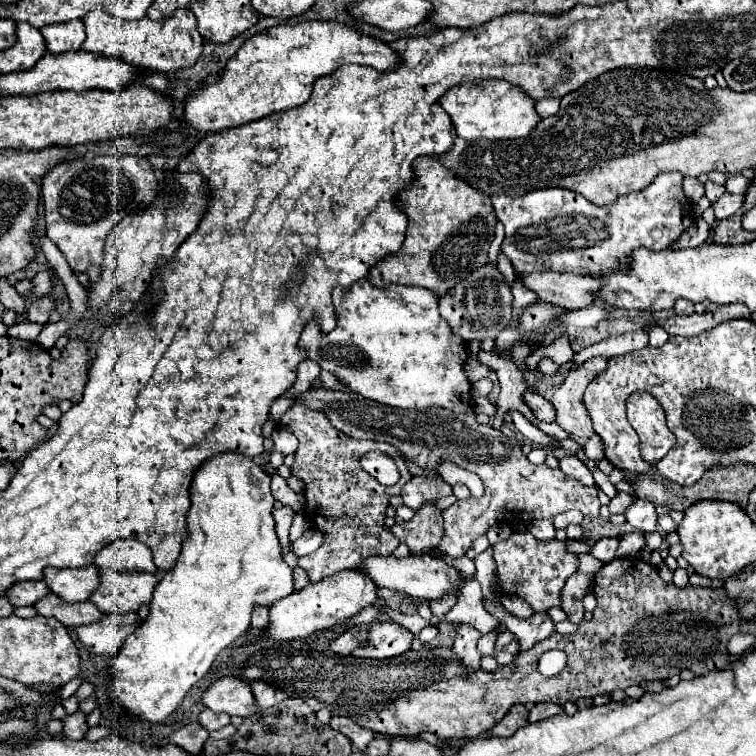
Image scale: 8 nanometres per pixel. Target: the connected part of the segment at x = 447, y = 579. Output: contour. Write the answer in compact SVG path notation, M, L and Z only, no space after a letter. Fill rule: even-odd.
M411 554L405 558L369 556L363 564L357 566L357 570L371 576L375 586L379 586L379 588L389 588L389 590L395 590L399 594L407 594L407 596L413 596L419 600L437 600L447 592L457 594L457 586L465 584L459 570L455 570L447 562L433 558L429 554Z

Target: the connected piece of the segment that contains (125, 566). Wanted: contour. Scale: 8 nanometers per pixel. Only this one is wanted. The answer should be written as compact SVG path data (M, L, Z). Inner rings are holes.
M115 540L95 556L97 568L113 568L119 572L157 572L149 546L139 540Z

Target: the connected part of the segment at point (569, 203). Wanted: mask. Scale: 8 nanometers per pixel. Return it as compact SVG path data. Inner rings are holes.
M677 172L659 174L647 188L621 196L615 200L615 204L607 206L595 206L585 196L579 196L565 188L541 188L527 192L527 196L493 196L491 200L497 218L505 224L505 240L501 244L501 250L511 260L513 268L521 274L541 270L573 272L581 276L607 276L613 272L627 272L633 250L649 248L659 252L677 240L695 220L691 202L683 194L683 176Z

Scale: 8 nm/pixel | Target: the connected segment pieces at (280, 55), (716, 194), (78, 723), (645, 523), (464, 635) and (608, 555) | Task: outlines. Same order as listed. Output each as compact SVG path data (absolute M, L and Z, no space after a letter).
M299 22L299 24L281 24L267 28L261 34L249 38L239 48L239 52L227 62L219 82L203 82L201 88L187 98L185 126L205 136L209 132L219 132L225 128L259 120L263 116L269 116L271 112L297 108L303 104L303 100L309 100L313 82L317 78L335 72L343 64L361 64L361 66L371 66L377 72L389 72L399 64L399 54L395 54L387 42L339 22Z
M711 180L705 182L705 196L709 198L709 202L717 202L721 196L725 194L725 186L719 186L719 184L713 184Z
M77 710L75 714L63 718L63 724L65 724L63 734L65 734L67 738L71 738L71 740L81 740L81 738L85 738L85 732L89 730L85 718L87 718L87 716L85 716L81 710Z
M635 500L627 510L625 510L627 522L639 530L639 532L655 532L657 530L657 512L655 506L647 500Z
M457 624L455 626L453 650L461 660L465 660L473 668L479 666L479 660L481 660L481 654L477 652L477 640L479 638L481 638L481 632L475 630L473 626L469 626L469 624Z
M601 538L599 542L595 542L591 554L607 564L617 558L617 546L619 546L619 538Z

